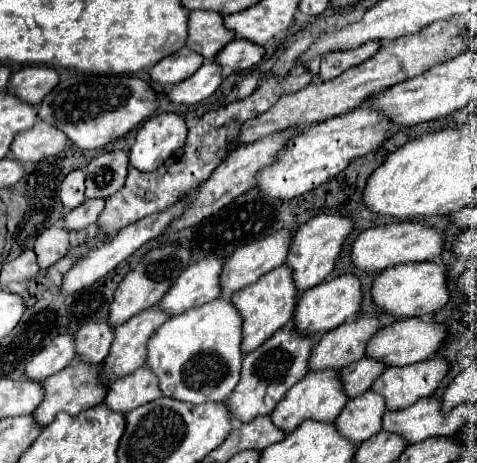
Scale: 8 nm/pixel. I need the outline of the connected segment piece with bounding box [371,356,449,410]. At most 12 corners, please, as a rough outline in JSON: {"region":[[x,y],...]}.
{"region":[[441,356],[389,366],[371,390],[389,410],[431,396],[447,372]]}

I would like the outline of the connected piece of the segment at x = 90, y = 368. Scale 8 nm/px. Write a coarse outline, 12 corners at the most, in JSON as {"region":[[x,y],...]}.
{"region":[[73,360],[49,376],[33,412],[41,426],[71,416],[105,400],[97,368]]}

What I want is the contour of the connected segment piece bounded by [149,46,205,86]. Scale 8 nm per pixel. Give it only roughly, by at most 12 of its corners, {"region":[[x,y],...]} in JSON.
{"region":[[191,48],[177,50],[149,70],[163,86],[193,76],[205,58]]}

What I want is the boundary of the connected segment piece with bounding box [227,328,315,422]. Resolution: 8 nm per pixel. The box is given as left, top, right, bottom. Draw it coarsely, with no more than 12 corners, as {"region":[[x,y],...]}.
{"region":[[281,328],[243,358],[233,418],[273,412],[309,372],[313,336]]}

